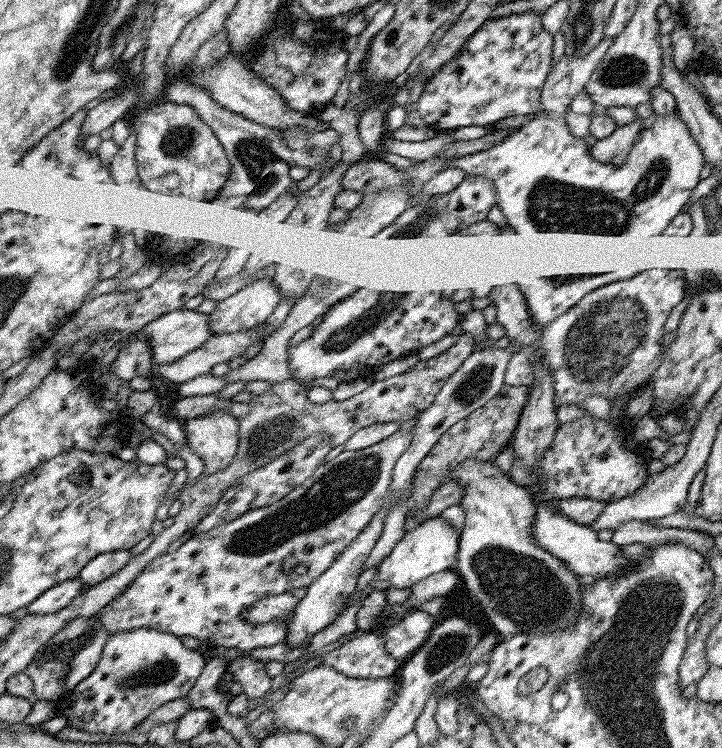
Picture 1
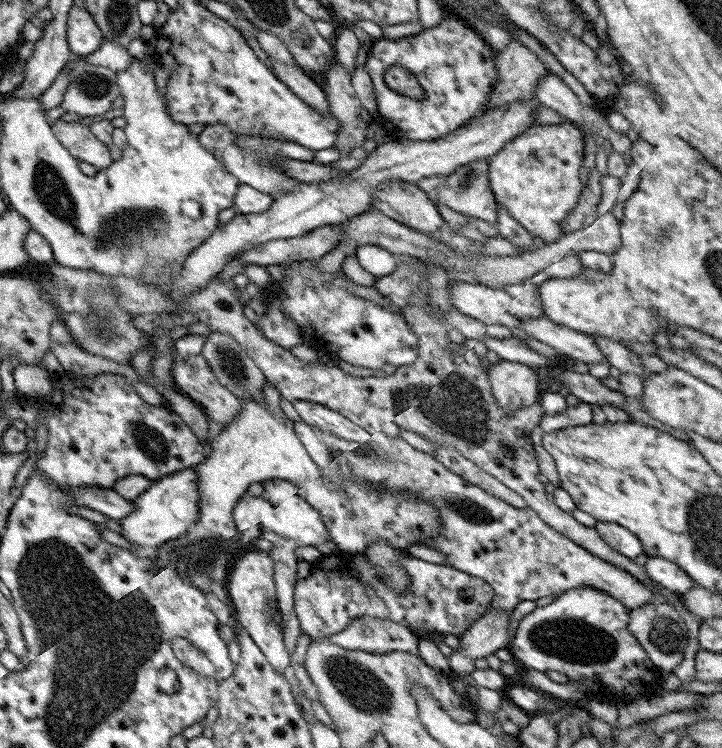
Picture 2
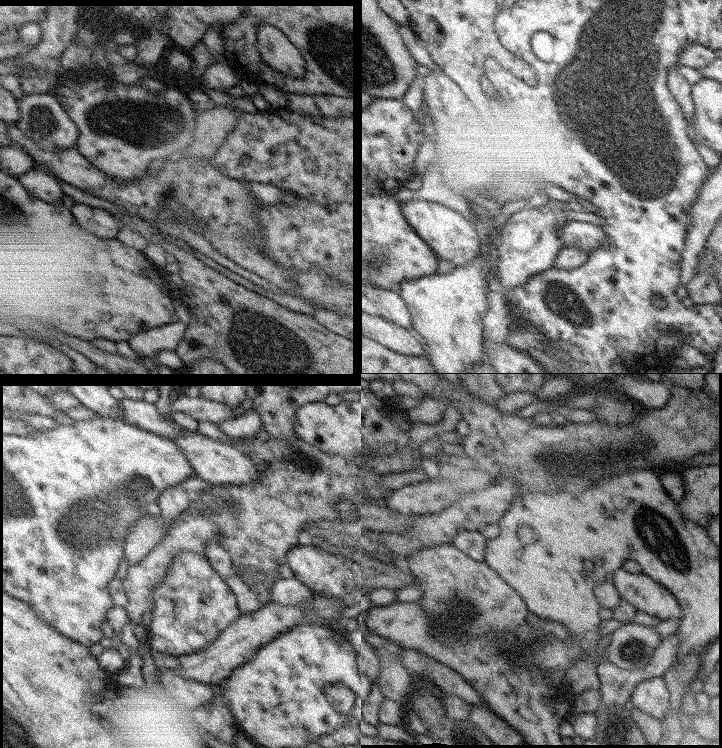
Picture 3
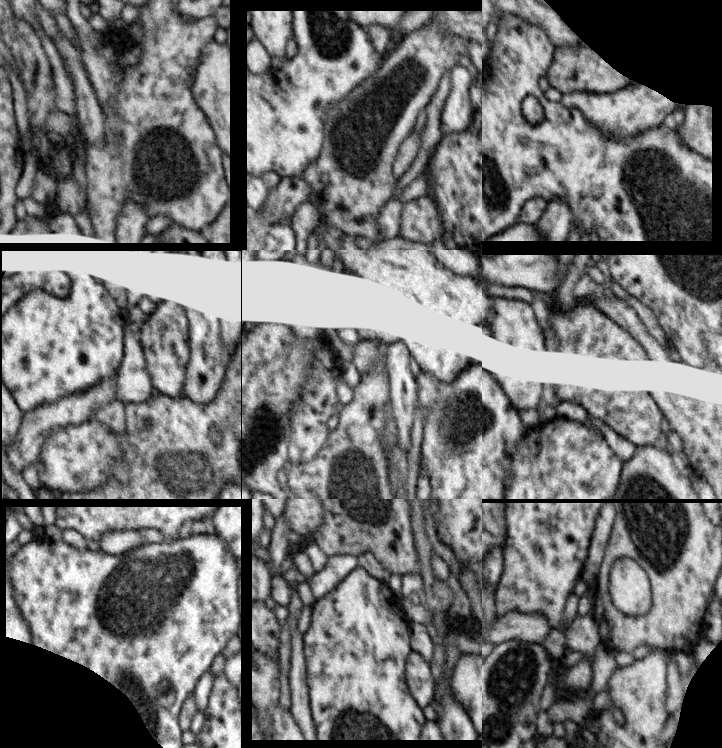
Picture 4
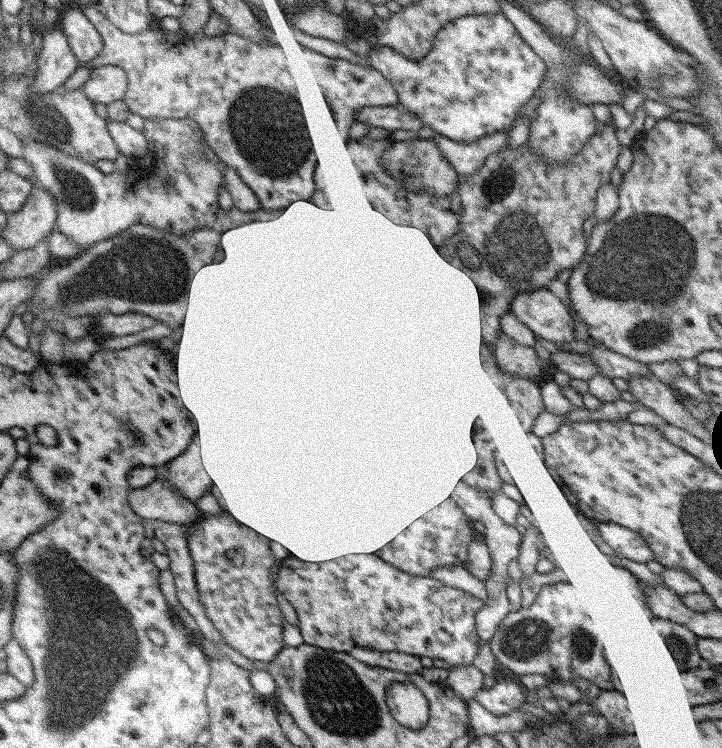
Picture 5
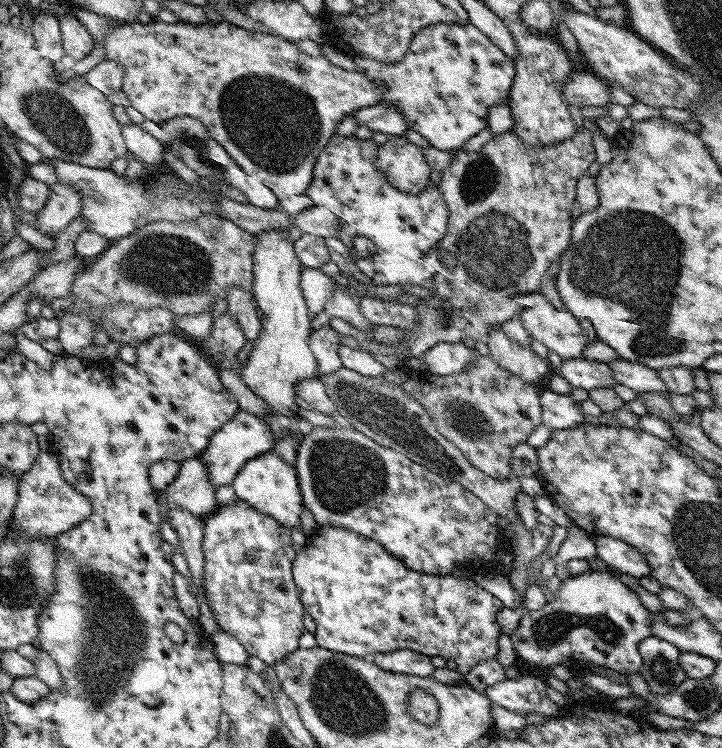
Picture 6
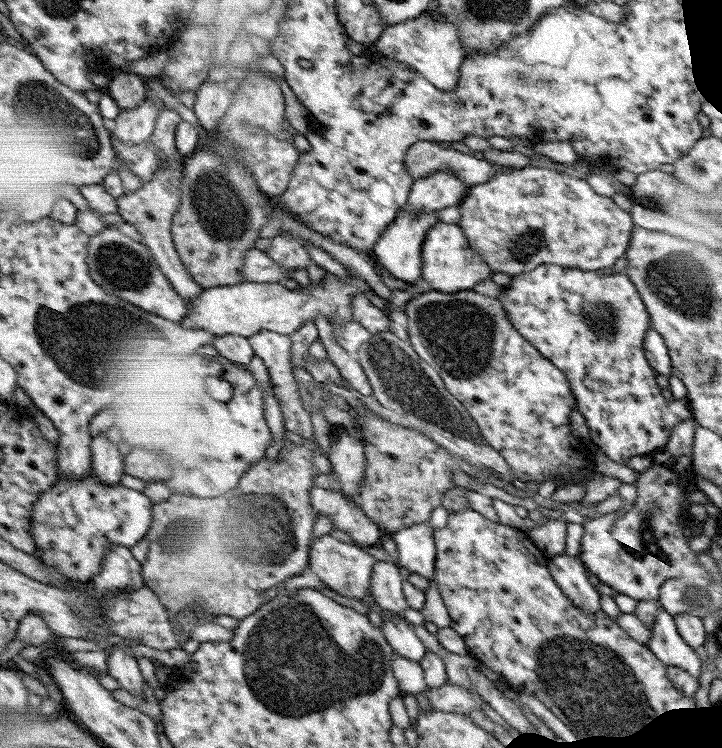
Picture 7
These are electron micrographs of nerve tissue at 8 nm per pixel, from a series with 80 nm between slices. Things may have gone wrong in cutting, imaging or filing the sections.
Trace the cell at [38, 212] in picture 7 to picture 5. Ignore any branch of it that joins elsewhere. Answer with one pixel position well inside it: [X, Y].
[108, 85]

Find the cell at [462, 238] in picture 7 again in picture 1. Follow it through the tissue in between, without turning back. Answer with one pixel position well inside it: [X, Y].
[432, 547]

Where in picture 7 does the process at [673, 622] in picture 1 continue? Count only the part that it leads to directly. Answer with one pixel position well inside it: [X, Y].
[626, 94]

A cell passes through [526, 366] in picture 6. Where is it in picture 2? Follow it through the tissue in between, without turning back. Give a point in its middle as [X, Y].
[515, 386]

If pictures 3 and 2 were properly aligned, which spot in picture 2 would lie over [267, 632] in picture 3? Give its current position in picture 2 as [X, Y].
[463, 141]

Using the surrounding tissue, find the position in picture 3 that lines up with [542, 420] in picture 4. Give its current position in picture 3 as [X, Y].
[409, 193]

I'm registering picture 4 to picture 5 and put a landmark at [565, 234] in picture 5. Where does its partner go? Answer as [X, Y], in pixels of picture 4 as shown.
[155, 515]

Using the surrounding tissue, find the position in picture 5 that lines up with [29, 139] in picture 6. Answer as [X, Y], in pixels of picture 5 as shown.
[17, 136]

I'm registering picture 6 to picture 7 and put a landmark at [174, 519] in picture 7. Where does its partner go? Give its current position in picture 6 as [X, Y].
[464, 170]

